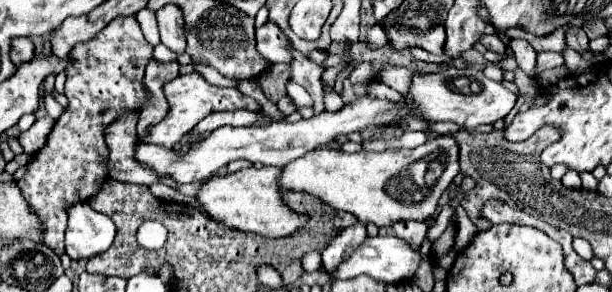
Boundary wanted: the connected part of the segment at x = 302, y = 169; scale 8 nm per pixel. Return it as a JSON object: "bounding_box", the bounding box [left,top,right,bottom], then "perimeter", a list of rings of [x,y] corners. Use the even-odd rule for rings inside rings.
{"bounding_box":[281,135,459,227],"perimeter":[[[437,135],[437,137],[429,137],[423,145],[415,147],[415,149],[387,149],[381,153],[345,153],[339,151],[335,147],[321,147],[321,149],[313,149],[309,153],[305,153],[305,157],[299,157],[297,161],[291,161],[283,167],[281,173],[281,187],[285,191],[305,191],[305,193],[313,193],[315,197],[321,197],[325,201],[329,201],[329,205],[333,205],[335,209],[341,211],[349,211],[353,213],[361,223],[375,223],[377,227],[389,227],[393,221],[401,221],[401,219],[413,219],[413,221],[423,221],[427,217],[431,217],[437,211],[437,203],[439,197],[443,195],[443,191],[451,185],[453,177],[459,173],[459,145],[457,139],[453,135]],[[441,153],[441,157],[445,159],[445,169],[443,175],[435,181],[433,187],[419,187],[411,175],[409,175],[409,167],[419,161],[425,159],[429,155],[437,155]]]}

